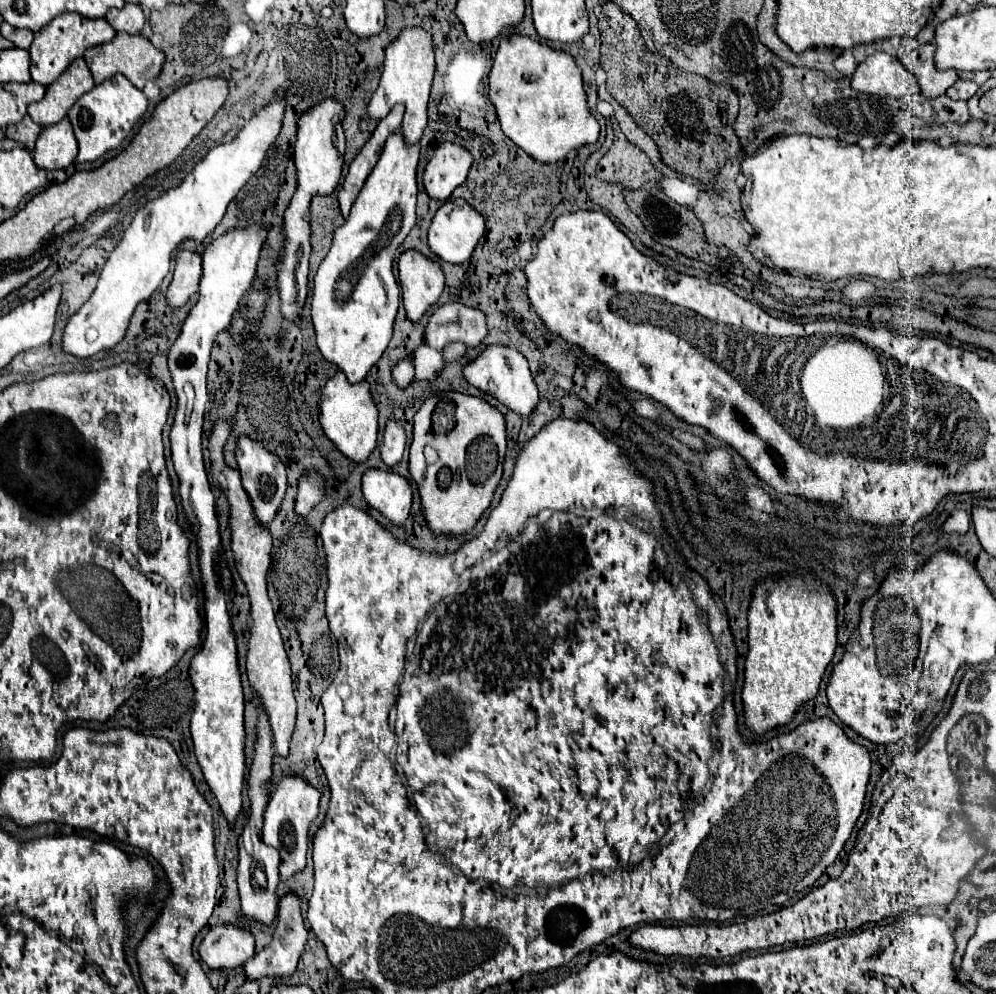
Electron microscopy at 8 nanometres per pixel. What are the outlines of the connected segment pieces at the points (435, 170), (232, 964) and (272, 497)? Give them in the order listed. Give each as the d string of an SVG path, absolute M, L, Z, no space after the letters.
M443 142L425 168L425 192L435 200L449 200L471 168L471 154L461 144Z
M233 924L211 928L199 946L199 956L209 970L235 970L253 954L253 936Z
M239 434L235 440L235 458L239 464L239 472L241 472L241 480L243 480L243 488L247 490L253 508L255 508L255 516L261 524L269 524L277 512L277 508L281 506L281 500L285 496L287 490L287 468L285 462L269 452L265 446L261 446L257 440L251 440L245 434Z

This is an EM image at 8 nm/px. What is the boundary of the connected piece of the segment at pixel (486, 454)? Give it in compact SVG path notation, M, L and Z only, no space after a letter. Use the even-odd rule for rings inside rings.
M443 392L423 402L415 414L413 442L409 448L409 472L417 482L425 518L433 532L469 532L489 508L503 472L507 428L503 414L485 402L461 392ZM443 466L451 468L449 486L439 484Z

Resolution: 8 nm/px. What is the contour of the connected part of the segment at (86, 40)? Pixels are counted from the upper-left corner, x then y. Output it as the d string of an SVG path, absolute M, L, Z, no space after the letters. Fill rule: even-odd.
M65 12L59 18L53 18L53 22L49 22L41 32L35 34L35 40L29 48L33 82L39 82L43 86L53 84L65 72L69 62L83 56L85 50L91 46L111 42L115 38L115 34L117 32L103 18L101 20L89 20L89 18L83 18L81 14L75 14L75 12Z

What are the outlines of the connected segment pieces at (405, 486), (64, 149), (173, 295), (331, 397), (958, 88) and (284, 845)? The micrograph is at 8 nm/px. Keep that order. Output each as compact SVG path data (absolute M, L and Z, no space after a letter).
M367 470L363 474L363 496L371 508L377 508L393 524L403 524L413 506L413 488L409 480L395 472Z
M65 118L59 124L43 128L35 146L35 164L45 170L67 168L77 158L77 140L71 122Z
M181 250L177 254L177 266L173 274L173 282L165 294L167 304L171 310L183 308L191 296L197 294L201 282L201 256L191 250Z
M335 372L335 376L323 388L319 412L321 412L319 420L321 420L323 432L327 434L327 438L331 442L335 442L335 446L347 458L351 458L355 462L365 462L377 446L377 430L379 430L379 422L377 422L379 420L379 410L373 402L367 380L363 380L359 384L351 384L345 378L345 374Z
M959 80L959 82L955 82L955 84L947 90L947 96L953 98L953 100L963 100L963 102L967 102L969 98L973 98L973 96L977 94L977 90L979 90L979 86L977 86L975 82L971 82L971 80Z
M299 776L283 778L269 798L269 804L265 808L265 824L263 824L261 840L267 846L273 846L275 850L279 850L279 854L281 854L279 870L281 870L283 880L295 876L297 872L301 872L305 868L307 848L311 842L309 830L311 830L313 820L317 820L317 816L319 816L319 798L321 798L321 792L315 790L313 786L309 786Z

